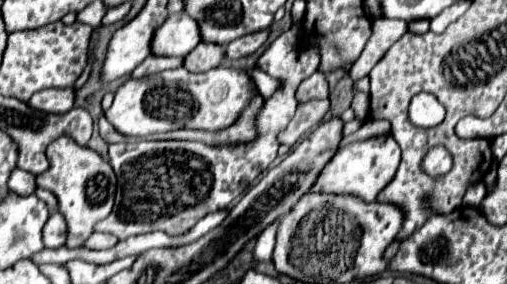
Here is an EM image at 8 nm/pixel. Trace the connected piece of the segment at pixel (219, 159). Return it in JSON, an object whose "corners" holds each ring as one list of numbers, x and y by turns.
{"corners":[[297,23,271,43,255,65,281,83,279,89,263,101,255,117,257,139,213,147,201,141,137,141,109,145,111,167,117,175,115,211,111,211,103,223,95,225,95,231,111,233,121,241,151,231,179,235,189,231,207,213,229,207,277,157,277,135,289,125,297,109,295,89,319,67,319,55,315,55,315,51,299,49,299,35,301,25]]}

